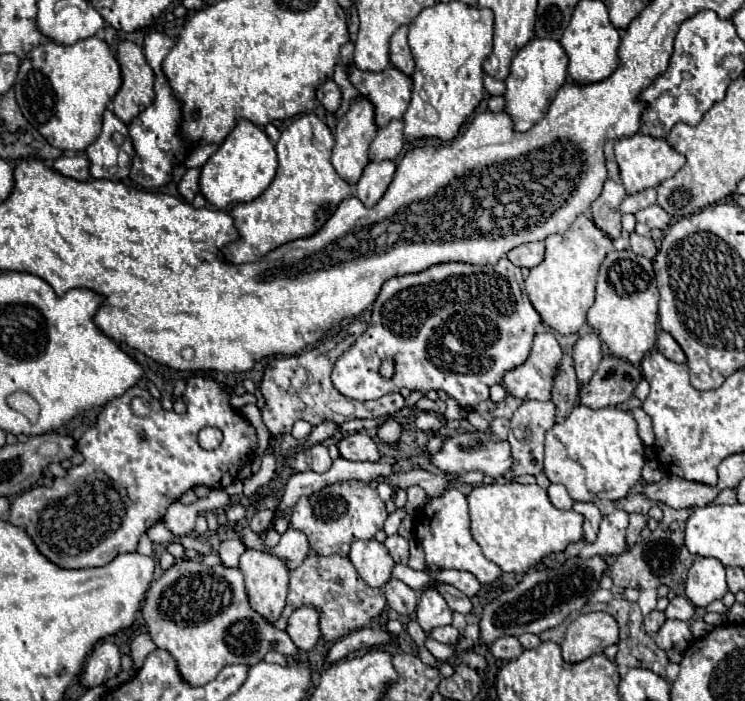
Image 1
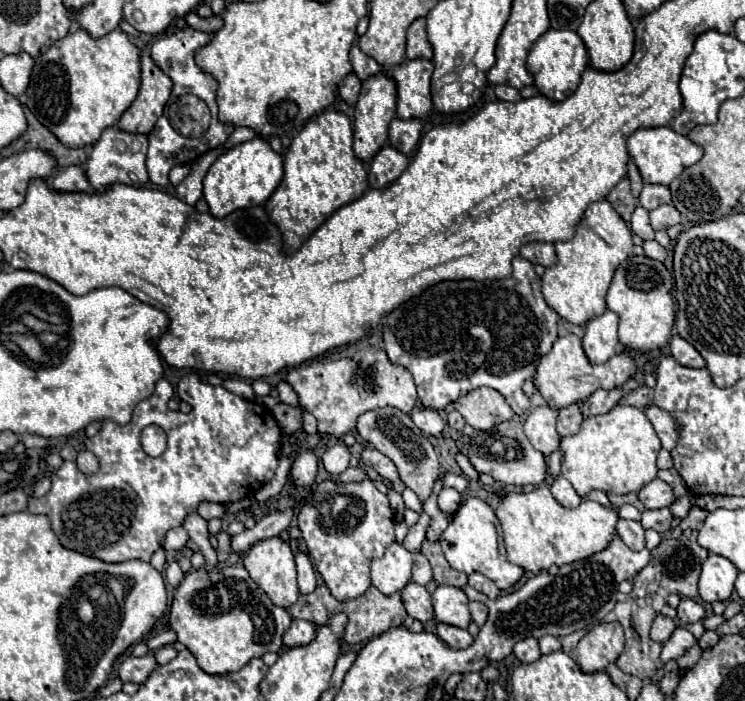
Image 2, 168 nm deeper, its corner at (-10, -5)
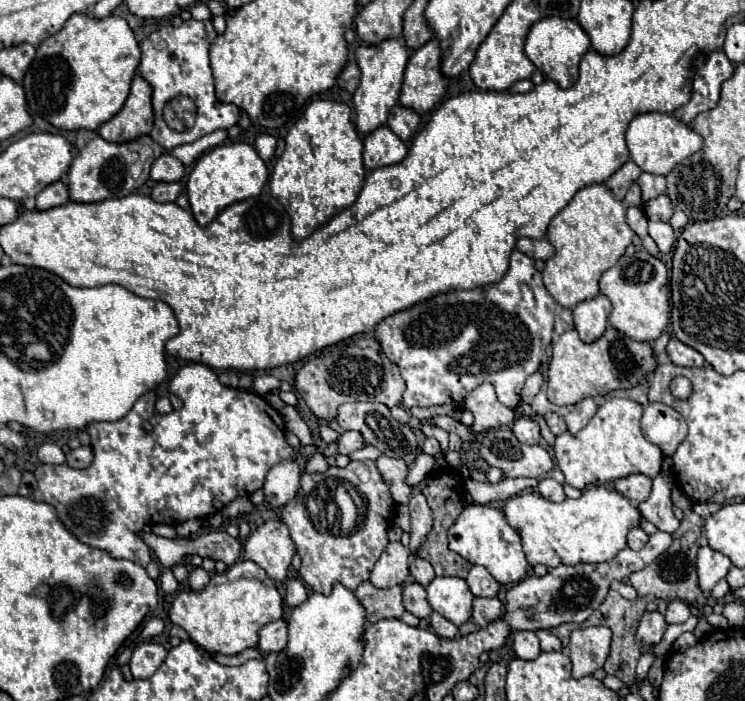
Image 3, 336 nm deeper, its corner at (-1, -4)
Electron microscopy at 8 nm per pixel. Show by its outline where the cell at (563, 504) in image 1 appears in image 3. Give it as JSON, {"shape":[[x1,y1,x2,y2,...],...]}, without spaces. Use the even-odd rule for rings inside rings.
{"shape":[[541,479,539,485,537,485,537,491,547,499,547,501,553,501,553,503,561,503,565,499,565,493,563,493,563,485,557,483,555,479]]}

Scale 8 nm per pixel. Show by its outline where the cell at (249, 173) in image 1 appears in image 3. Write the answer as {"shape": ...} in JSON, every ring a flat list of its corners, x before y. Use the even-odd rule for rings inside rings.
{"shape":[[247,143,217,145,197,159,187,179,187,195,191,203,191,213,195,215,199,225,207,225,217,217,217,211,225,209,227,205,259,195,267,183,267,177,269,177,267,165,257,155,255,147]]}

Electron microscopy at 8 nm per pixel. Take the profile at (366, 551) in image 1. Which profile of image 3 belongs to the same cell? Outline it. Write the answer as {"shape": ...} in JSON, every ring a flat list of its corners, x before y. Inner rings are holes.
{"shape":[[389,543,387,549,381,553,375,569,371,571,371,583,379,589,403,585,409,581,409,551,401,543]]}

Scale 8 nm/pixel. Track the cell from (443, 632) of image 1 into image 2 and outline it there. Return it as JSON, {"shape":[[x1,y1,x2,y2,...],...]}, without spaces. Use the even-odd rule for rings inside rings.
{"shape":[[438,624,436,634,450,646,450,648,468,648,468,644,472,644,472,636,468,634,468,630,456,628,456,626,448,626,448,624]]}

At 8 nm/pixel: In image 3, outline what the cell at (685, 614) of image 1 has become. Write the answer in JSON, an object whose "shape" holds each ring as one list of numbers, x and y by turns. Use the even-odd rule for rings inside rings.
{"shape":[[679,599,669,601,667,613,665,613,667,623,685,623,689,617,691,617,691,611,689,611,689,605,685,601,679,601]]}

